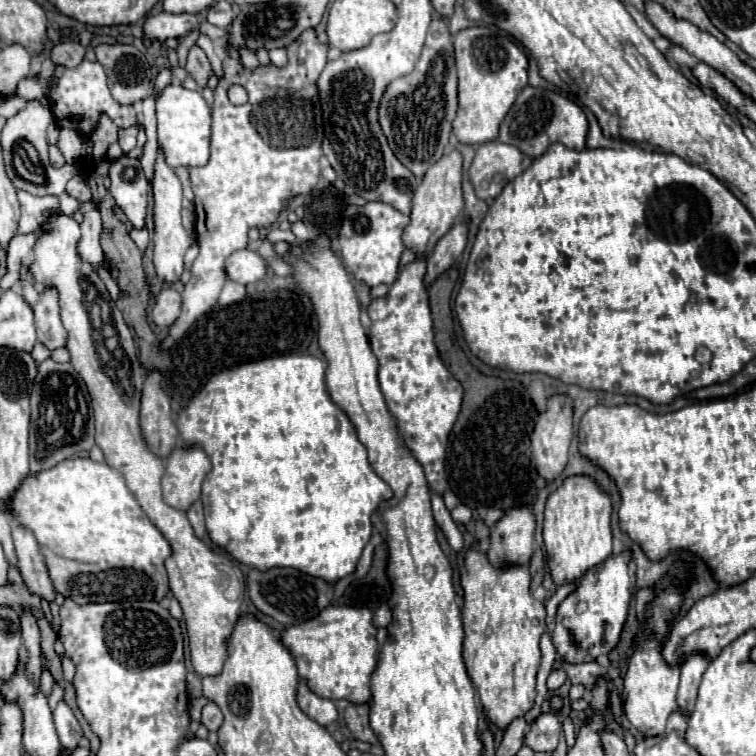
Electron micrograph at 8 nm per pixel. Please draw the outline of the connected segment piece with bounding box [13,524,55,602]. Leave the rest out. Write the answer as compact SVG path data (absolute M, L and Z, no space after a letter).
M13 524L13 542L15 542L15 552L17 552L17 568L21 572L27 592L37 594L39 598L47 602L53 602L55 590L49 580L47 566L43 562L39 544L33 532L21 528L19 524Z

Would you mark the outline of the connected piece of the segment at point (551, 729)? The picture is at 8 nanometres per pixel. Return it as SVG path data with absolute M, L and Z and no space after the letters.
M539 714L525 732L525 746L535 752L553 752L557 748L561 724L555 714Z

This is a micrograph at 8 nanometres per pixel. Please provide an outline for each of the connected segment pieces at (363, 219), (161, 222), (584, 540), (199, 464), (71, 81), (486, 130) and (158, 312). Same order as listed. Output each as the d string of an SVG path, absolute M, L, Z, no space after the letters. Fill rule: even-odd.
M367 202L365 206L345 208L337 242L339 242L341 258L355 280L367 286L379 286L379 284L391 286L397 280L399 258L401 252L405 250L401 232L405 230L407 224L409 224L409 216L401 214L399 210L383 202Z
M159 152L157 164L155 164L155 178L153 178L153 264L155 264L155 274L167 282L173 284L181 278L183 274L183 254L191 246L191 236L189 230L183 228L181 224L181 184L179 178L175 176L175 170L165 164L163 152Z
M585 476L567 478L545 506L543 540L551 578L557 586L565 580L579 582L581 576L611 556L611 500Z
M175 448L165 462L163 500L187 512L201 496L201 484L209 470L211 462L201 448Z
M83 60L77 68L69 70L63 66L57 66L57 84L53 86L51 92L53 98L53 114L57 118L57 124L61 128L73 128L79 134L89 134L97 128L99 124L99 114L107 112L117 126L135 126L137 124L137 114L133 106L123 106L113 100L109 88L107 88L107 76L103 72L103 66L99 62L89 62ZM79 122L79 124L73 124Z
M465 28L455 40L455 64L459 64L459 110L453 120L453 134L463 144L491 142L499 124L513 106L519 90L527 86L527 56L503 34L491 28Z
M165 286L153 304L153 322L157 326L171 326L181 310L181 294L177 294L171 286Z

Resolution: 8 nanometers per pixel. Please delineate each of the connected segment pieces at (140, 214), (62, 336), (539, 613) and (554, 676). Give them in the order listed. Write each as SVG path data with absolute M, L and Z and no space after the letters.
M123 154L117 160L111 160L109 166L111 178L111 196L115 198L117 206L125 212L135 228L145 224L147 216L147 196L149 196L149 182L143 174L141 162Z
M47 288L41 292L39 302L35 304L35 328L37 328L37 340L45 344L49 350L61 348L67 342L67 330L61 324L59 316L59 302L57 302L57 290Z
M471 548L465 556L467 576L461 578L461 586L465 592L465 606L463 606L463 660L467 666L467 674L479 694L479 700L487 712L491 724L499 730L505 730L515 718L523 718L535 706L535 680L541 662L539 652L539 638L545 632L545 608L531 596L529 582L531 574L527 566L507 566L507 568L493 568L485 554Z
M557 668L557 670L553 670L553 672L549 674L549 678L547 678L547 688L549 688L549 690L557 690L565 680L567 680L567 674L565 674L561 668Z

